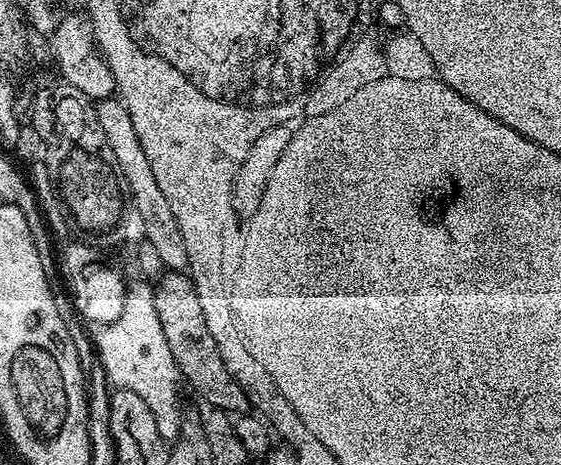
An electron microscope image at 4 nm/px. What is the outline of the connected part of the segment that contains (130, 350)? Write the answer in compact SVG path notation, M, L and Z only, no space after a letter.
M134 278L126 286L123 309L119 317L114 323L104 324L98 331L101 332L95 335L95 350L105 370L106 380L114 388L137 394L151 408L162 439L180 440L183 422L180 391L183 380L175 365L175 357L171 357L167 337L163 337L159 313L155 313L153 287L144 278Z

